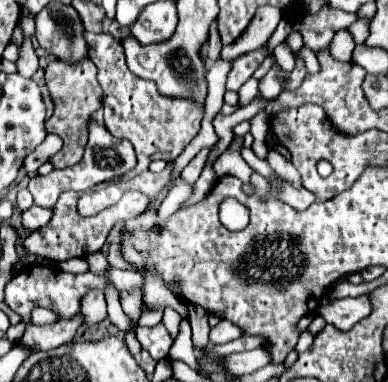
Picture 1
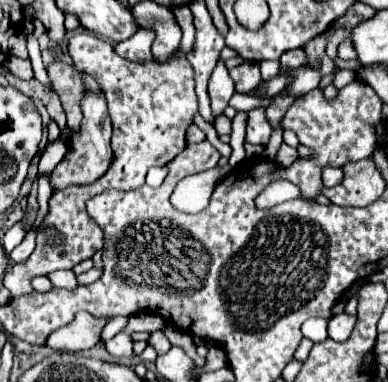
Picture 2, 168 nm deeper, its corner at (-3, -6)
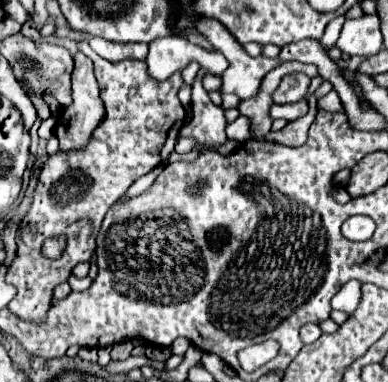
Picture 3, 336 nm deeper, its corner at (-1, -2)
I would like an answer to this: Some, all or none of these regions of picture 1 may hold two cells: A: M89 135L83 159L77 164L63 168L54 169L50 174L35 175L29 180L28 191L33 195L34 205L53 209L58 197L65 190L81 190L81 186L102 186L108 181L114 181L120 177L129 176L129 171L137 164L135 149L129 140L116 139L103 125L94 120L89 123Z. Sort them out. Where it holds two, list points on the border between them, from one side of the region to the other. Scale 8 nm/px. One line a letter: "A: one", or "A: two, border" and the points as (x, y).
A: one

